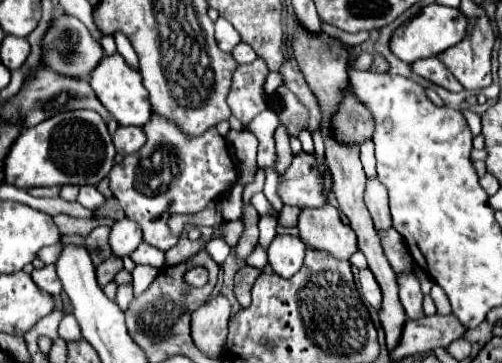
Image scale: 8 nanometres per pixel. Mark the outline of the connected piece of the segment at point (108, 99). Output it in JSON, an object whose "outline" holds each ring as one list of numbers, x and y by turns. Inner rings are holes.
{"outline":[[115,53,111,57,105,55,105,59,101,59,101,63,97,65,97,69,91,75,89,85,93,87,97,99,105,105,105,109,117,119,119,125,139,125,141,127,149,119,151,103,149,103,149,93,143,87,141,75,137,71,129,69,123,63,119,53]]}

